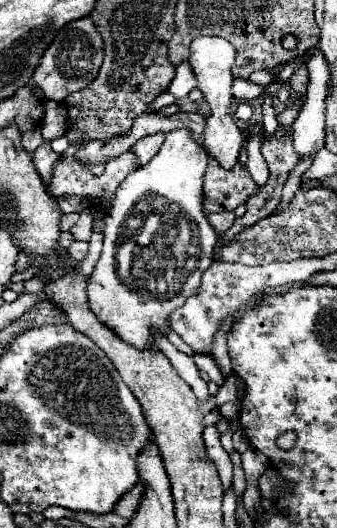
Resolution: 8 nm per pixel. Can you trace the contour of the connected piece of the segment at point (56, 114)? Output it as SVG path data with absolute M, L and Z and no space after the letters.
M49 100L43 102L43 108L45 108L45 116L41 122L41 133L45 140L53 140L53 138L61 136L65 132L65 128L69 126L67 114L65 114L63 104L53 104Z

